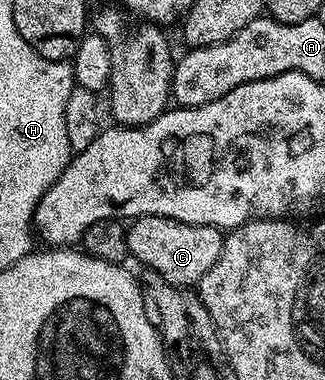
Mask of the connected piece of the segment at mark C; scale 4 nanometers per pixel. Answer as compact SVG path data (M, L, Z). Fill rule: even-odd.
M143 215L128 224L125 240L129 246L128 254L134 255L142 263L142 268L161 275L163 281L167 281L173 287L189 289L205 276L211 265L215 265L223 249L225 235L220 227Z

